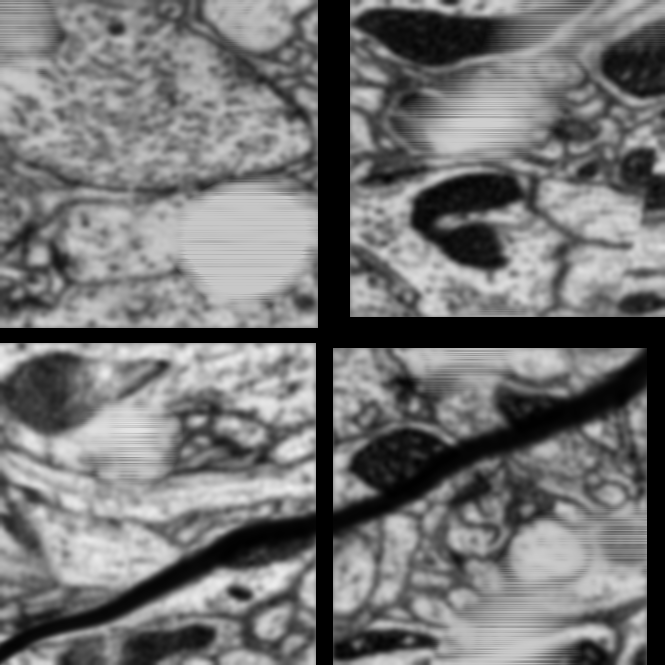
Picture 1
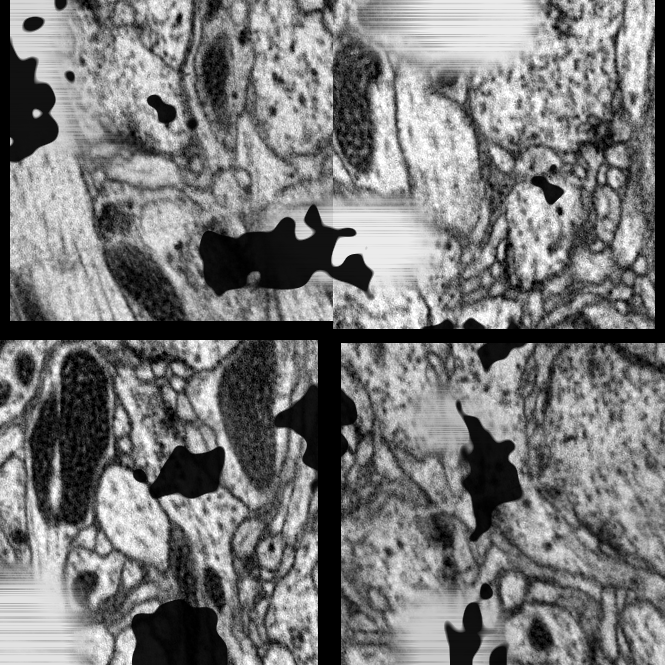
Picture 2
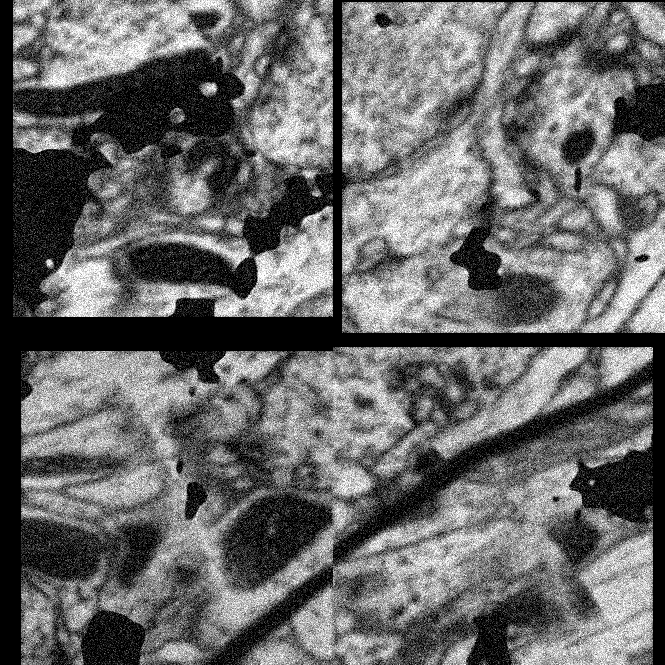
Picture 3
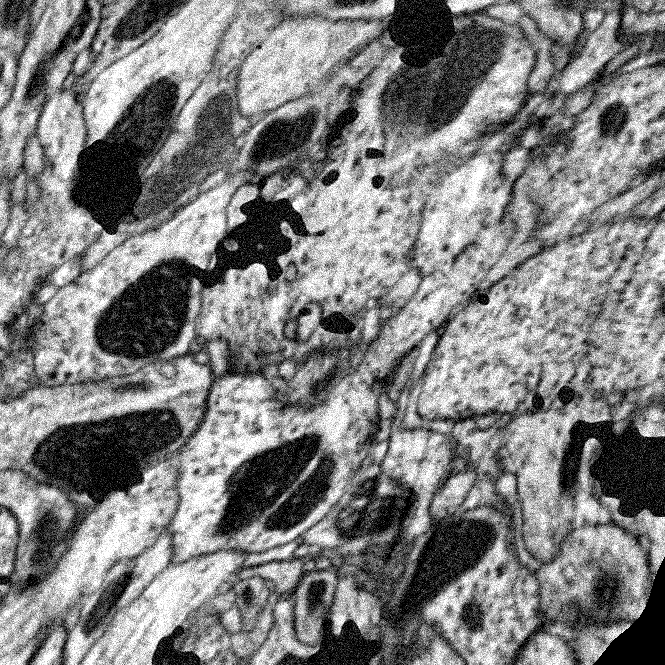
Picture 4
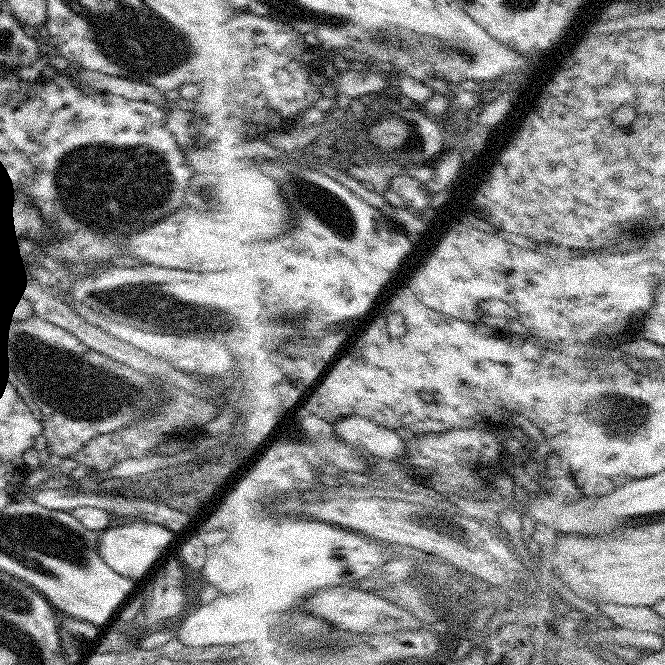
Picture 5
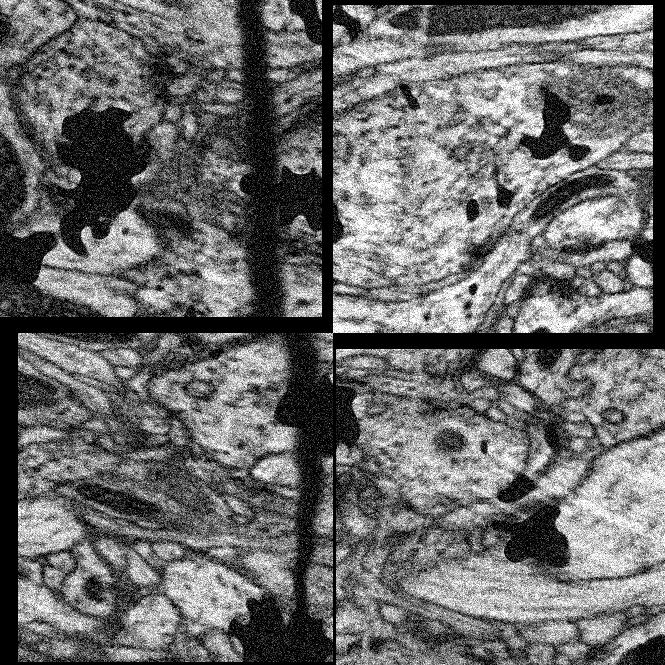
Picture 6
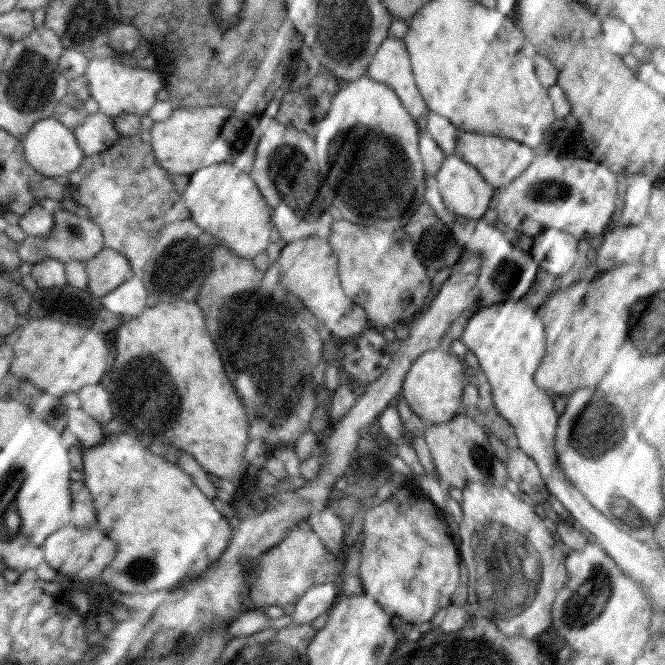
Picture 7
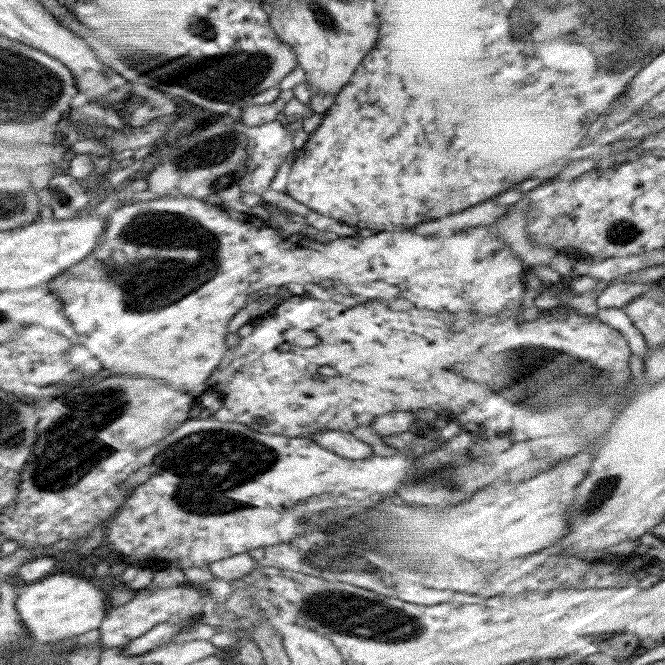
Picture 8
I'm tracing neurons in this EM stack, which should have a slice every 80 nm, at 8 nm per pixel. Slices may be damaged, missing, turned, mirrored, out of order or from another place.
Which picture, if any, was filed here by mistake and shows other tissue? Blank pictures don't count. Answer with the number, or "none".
7

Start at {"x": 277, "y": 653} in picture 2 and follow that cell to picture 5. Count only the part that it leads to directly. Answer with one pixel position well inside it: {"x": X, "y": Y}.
{"x": 382, "y": 442}

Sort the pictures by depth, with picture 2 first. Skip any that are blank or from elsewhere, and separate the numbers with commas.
2, 6, 5, 3, 1, 8, 4

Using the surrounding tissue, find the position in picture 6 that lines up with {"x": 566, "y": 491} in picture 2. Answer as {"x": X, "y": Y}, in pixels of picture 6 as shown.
{"x": 427, "y": 277}

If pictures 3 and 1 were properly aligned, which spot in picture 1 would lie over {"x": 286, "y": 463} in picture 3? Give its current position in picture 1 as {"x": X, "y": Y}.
{"x": 386, "y": 402}

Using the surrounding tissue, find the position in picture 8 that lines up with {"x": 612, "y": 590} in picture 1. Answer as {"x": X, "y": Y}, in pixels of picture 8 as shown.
{"x": 4, "y": 640}

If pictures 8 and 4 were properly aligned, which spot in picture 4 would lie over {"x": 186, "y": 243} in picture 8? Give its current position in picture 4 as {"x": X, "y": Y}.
{"x": 313, "y": 475}

